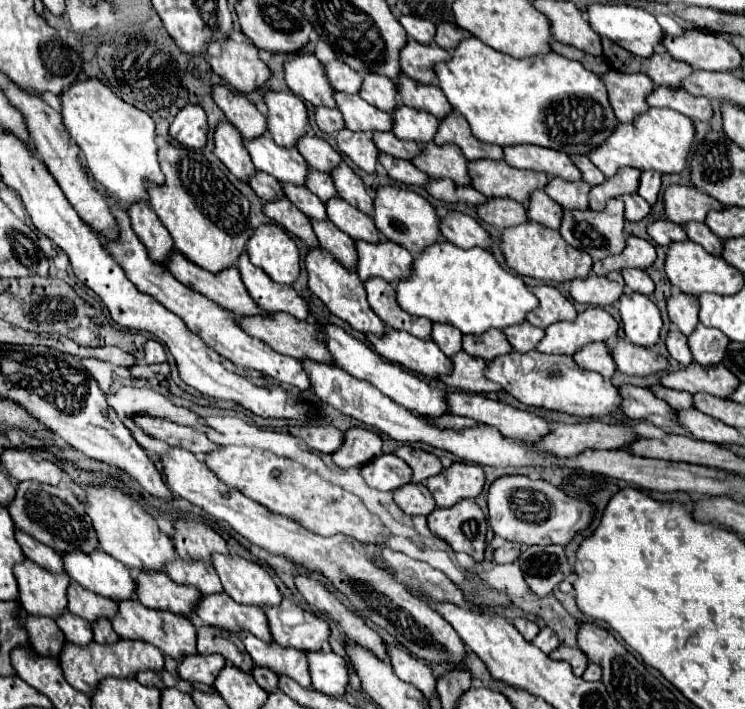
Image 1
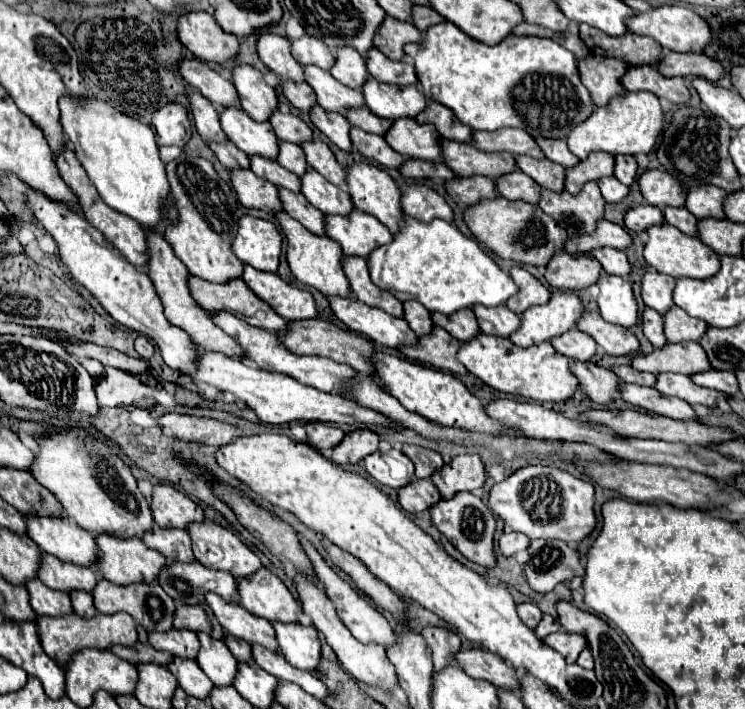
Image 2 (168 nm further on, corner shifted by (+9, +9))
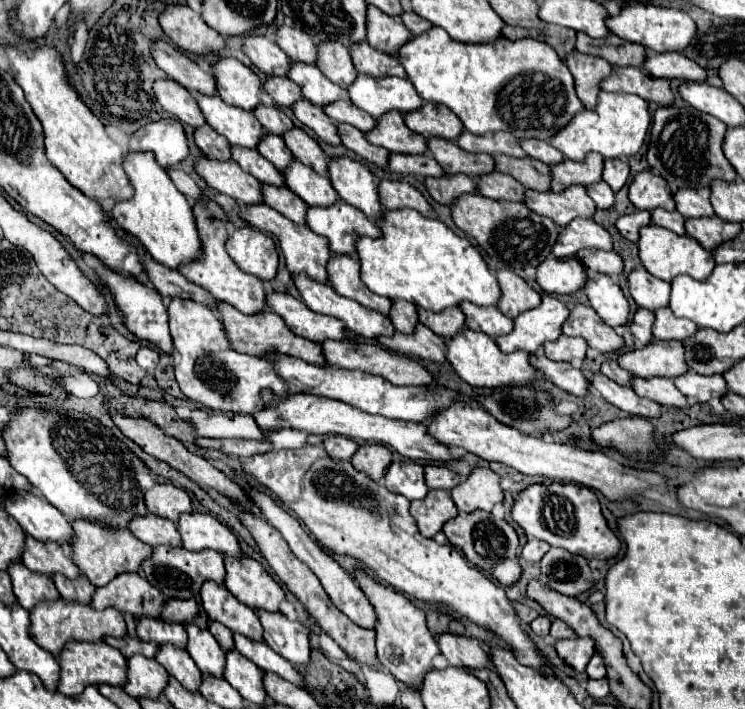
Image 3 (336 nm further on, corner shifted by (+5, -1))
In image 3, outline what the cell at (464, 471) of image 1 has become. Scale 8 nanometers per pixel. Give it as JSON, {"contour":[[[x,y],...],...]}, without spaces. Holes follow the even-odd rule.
{"contour":[[[484,466],[472,468],[470,476],[452,488],[450,494],[458,512],[472,512],[476,508],[492,510],[492,506],[500,504],[504,498],[498,474]]]}

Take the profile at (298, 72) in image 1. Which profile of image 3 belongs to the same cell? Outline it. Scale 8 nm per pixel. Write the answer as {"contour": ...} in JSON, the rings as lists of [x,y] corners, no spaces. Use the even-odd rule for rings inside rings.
{"contour":[[[250,34],[244,40],[244,52],[252,60],[252,64],[266,76],[288,76],[290,58],[280,50],[274,40]]]}

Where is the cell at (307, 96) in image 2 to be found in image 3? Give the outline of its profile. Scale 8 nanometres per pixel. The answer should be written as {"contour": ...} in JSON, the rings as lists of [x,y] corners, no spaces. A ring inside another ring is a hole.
{"contour":[[[268,78],[264,84],[264,90],[280,104],[280,106],[292,106],[302,98],[302,90],[298,84],[294,84],[290,78]]]}

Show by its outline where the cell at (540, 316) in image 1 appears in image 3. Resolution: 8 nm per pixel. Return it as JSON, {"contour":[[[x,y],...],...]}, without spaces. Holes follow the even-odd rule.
{"contour":[[[498,270],[496,278],[502,288],[502,300],[498,302],[498,308],[508,318],[514,320],[520,312],[526,312],[530,308],[538,308],[538,304],[542,304],[542,294],[538,294],[518,274],[514,274],[510,270]]]}

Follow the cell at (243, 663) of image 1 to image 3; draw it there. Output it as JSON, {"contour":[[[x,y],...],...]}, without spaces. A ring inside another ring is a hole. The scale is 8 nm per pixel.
{"contour":[[[170,600],[162,610],[162,620],[176,624],[194,624],[198,618],[198,608],[200,606],[196,600]]]}

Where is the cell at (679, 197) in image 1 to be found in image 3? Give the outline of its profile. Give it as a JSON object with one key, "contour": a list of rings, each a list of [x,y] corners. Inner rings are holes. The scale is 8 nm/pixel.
{"contour":[[[648,170],[634,176],[628,196],[638,210],[648,210],[648,212],[652,212],[656,208],[664,208],[670,212],[676,210],[676,202],[672,198],[672,192],[670,192],[666,180]]]}

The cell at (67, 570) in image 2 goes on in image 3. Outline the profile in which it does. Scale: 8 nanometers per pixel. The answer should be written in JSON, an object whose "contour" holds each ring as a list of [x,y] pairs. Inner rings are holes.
{"contour":[[[26,536],[22,564],[28,570],[46,576],[64,574],[68,580],[80,578],[80,568],[70,556],[64,554],[62,548],[58,548],[58,544],[38,544],[38,540],[30,540],[30,536]]]}

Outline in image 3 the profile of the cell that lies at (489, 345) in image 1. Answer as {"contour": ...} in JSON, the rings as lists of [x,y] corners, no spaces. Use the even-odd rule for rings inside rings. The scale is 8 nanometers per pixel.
{"contour":[[[418,308],[418,316],[424,326],[428,326],[434,334],[446,340],[450,340],[452,336],[456,336],[466,328],[466,316],[462,314],[460,308],[450,308],[448,312],[438,312],[438,314],[422,312],[422,308]]]}

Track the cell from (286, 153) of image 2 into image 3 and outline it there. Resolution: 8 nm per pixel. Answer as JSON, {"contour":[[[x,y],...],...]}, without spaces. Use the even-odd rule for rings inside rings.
{"contour":[[[266,134],[266,140],[262,140],[262,144],[258,146],[258,152],[270,160],[278,170],[286,170],[292,160],[294,160],[294,154],[290,152],[290,148],[284,144],[282,136],[274,136],[274,134]]]}

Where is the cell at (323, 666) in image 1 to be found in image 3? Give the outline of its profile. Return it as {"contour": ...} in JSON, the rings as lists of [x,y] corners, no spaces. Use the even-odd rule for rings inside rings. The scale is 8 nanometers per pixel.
{"contour":[[[258,610],[260,622],[264,626],[264,642],[290,664],[310,662],[310,632],[298,620],[292,622],[284,614],[272,614]]]}

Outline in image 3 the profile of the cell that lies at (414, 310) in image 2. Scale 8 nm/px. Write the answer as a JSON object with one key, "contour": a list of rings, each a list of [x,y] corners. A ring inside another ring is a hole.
{"contour":[[[396,300],[390,312],[390,320],[398,332],[412,334],[418,324],[418,310],[414,308],[414,304],[406,304],[406,300]]]}

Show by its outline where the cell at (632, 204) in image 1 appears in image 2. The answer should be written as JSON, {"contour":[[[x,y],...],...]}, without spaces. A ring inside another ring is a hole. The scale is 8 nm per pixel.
{"contour":[[[600,178],[598,180],[598,188],[600,194],[604,196],[606,202],[620,202],[624,196],[628,196],[628,186],[622,186],[622,182],[618,182],[616,178]]]}

